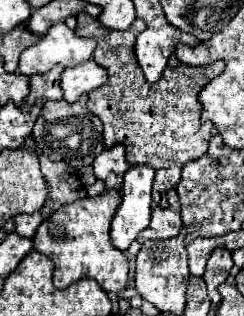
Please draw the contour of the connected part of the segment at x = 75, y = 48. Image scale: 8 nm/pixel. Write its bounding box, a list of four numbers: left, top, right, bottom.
[18,23,96,75]

